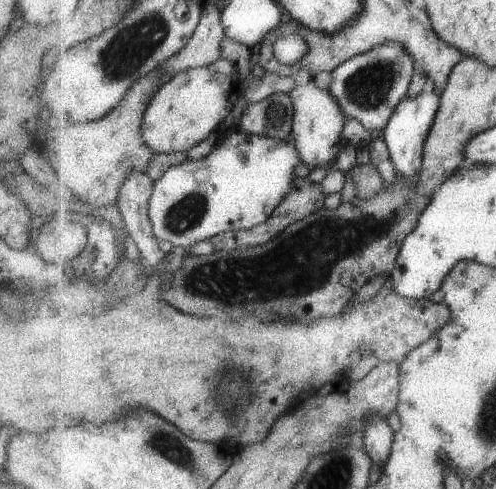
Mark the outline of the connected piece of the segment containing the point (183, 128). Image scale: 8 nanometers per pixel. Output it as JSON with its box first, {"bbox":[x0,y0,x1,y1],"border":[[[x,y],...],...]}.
{"bbox":[144,56,245,154],"border":[[[221,56],[215,63],[180,71],[153,97],[144,117],[144,138],[157,154],[187,152],[215,132],[245,95],[237,64]]]}

